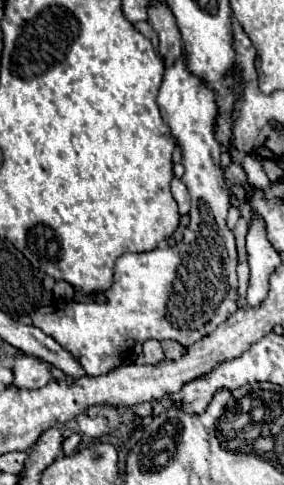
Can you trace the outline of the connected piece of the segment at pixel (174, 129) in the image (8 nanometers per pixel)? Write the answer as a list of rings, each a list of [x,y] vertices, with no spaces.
[[[183,53],[173,65],[165,67],[163,85],[157,97],[161,117],[169,125],[171,135],[177,139],[177,145],[183,149],[183,183],[191,193],[191,223],[185,229],[183,241],[173,247],[157,247],[147,253],[125,253],[115,263],[115,283],[109,291],[103,293],[101,301],[53,301],[47,307],[41,307],[33,315],[33,325],[43,333],[53,337],[63,349],[67,349],[87,371],[87,375],[103,375],[111,367],[119,367],[125,361],[127,349],[133,349],[135,343],[145,343],[147,339],[163,341],[170,339],[181,343],[185,349],[195,345],[199,339],[207,337],[219,323],[223,323],[237,309],[237,247],[235,237],[227,227],[227,209],[229,209],[229,191],[223,179],[219,163],[219,141],[215,135],[217,123],[217,101],[215,93],[207,83],[193,75],[187,67],[187,55]]]

